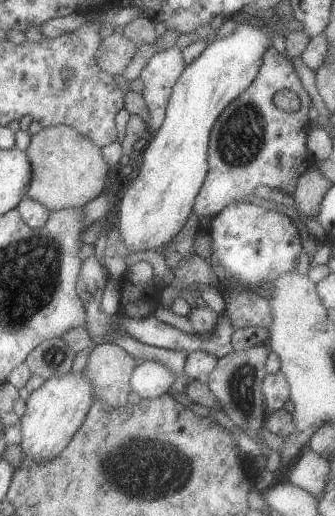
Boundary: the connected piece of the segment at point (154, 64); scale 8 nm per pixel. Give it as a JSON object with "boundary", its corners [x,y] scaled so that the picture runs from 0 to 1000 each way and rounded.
{"boundary":[[[516,89],[484,95],[445,114],[427,132],[421,153],[430,157],[427,182],[445,200],[454,234],[448,246],[460,254],[493,240],[501,231],[507,198],[549,140],[567,130],[543,95]]]}

